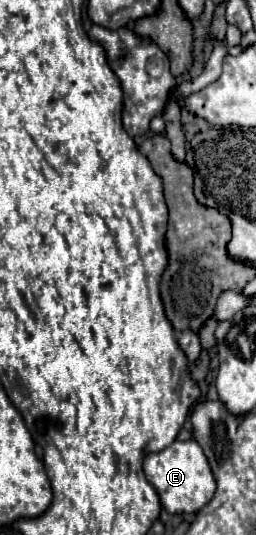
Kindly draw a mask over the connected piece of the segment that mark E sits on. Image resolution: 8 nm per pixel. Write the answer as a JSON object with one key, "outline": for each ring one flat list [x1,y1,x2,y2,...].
{"outline":[[176,439,166,449,146,455,144,473,146,473,146,479,158,491,160,501,168,513,196,513,212,499,216,491,216,479,212,475,208,459,202,447,194,439,190,441]]}

